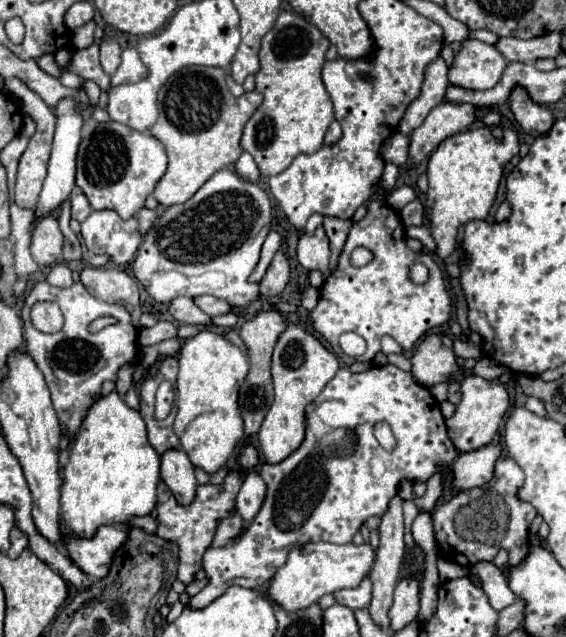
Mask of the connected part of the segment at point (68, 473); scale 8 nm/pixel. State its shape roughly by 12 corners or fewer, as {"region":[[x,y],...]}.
{"region":[[117,392],[71,444],[63,520],[89,538],[155,508],[161,456]]}

